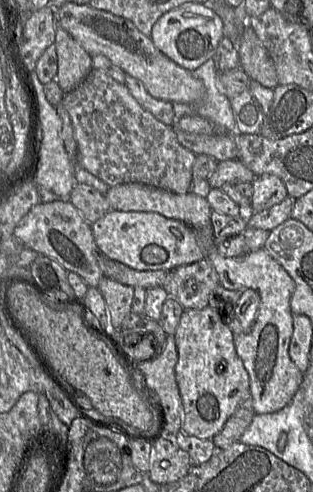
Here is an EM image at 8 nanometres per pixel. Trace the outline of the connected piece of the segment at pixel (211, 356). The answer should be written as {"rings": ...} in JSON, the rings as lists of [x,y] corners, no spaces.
{"rings":[[[214,308],[186,309],[180,319],[174,339],[178,351],[175,377],[181,405],[181,431],[199,439],[210,439],[218,434],[237,406],[250,396],[250,379],[234,345],[234,334],[221,314]]]}

